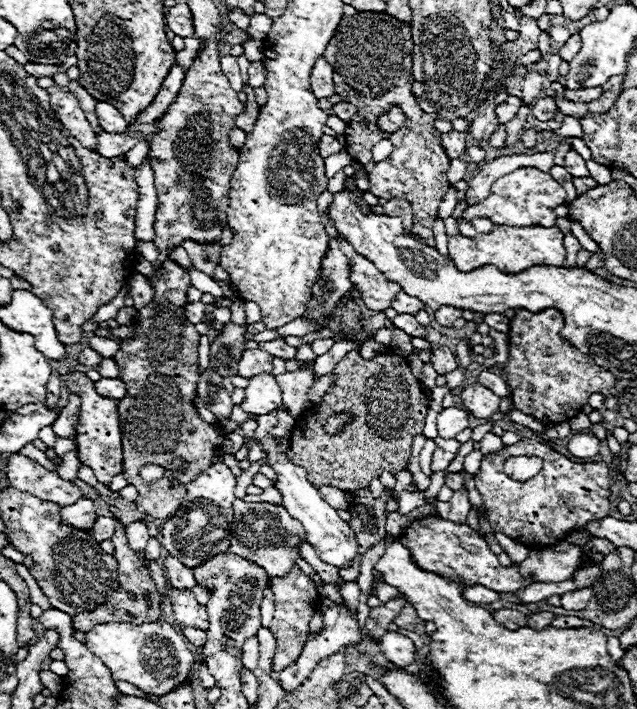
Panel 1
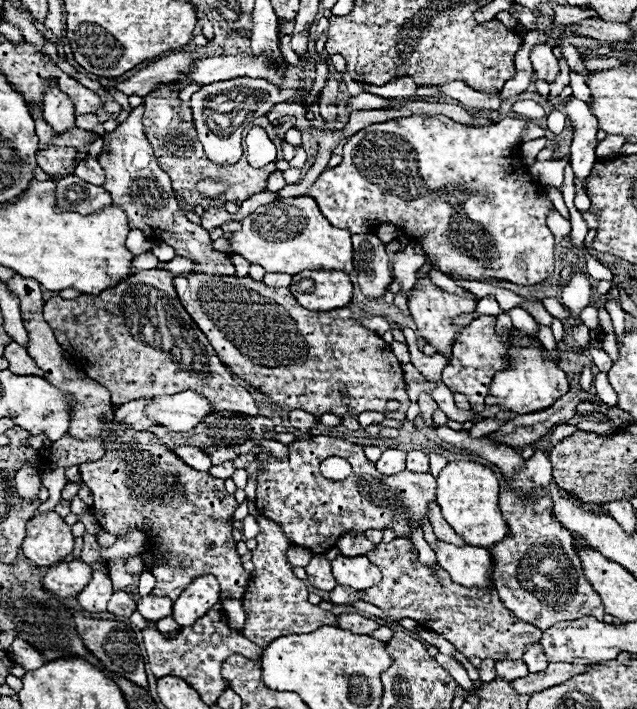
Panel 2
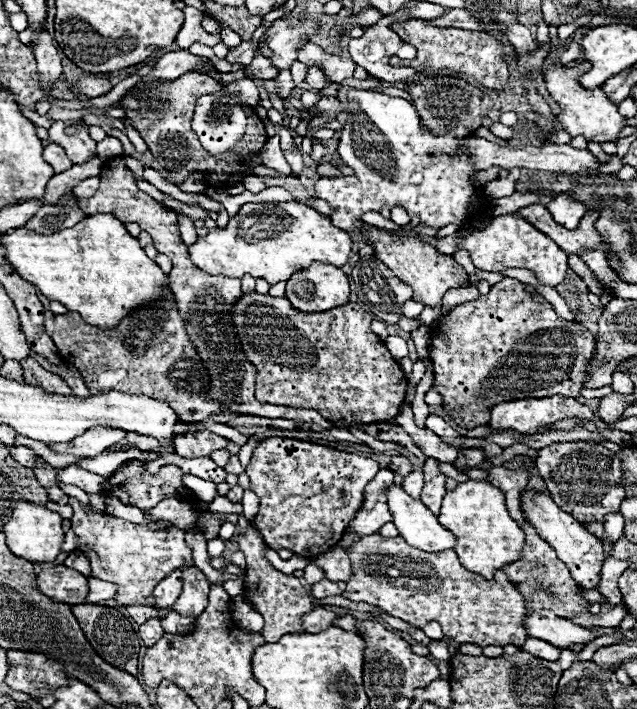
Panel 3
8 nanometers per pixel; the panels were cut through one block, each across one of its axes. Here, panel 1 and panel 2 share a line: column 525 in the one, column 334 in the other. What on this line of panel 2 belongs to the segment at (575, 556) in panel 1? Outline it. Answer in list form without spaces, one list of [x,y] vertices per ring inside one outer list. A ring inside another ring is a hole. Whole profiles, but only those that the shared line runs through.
[[[338,556],[332,562],[332,572],[342,586],[350,586],[354,590],[366,590],[382,580],[378,566],[374,566],[366,556]]]

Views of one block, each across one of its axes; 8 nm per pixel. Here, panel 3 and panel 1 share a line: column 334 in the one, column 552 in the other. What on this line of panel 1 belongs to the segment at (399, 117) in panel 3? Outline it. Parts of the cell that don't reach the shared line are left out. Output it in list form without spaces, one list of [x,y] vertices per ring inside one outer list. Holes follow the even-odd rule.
[[[518,168],[500,176],[490,190],[490,196],[476,206],[470,206],[462,218],[486,216],[500,226],[556,226],[554,208],[566,202],[566,190],[546,172],[536,168]]]

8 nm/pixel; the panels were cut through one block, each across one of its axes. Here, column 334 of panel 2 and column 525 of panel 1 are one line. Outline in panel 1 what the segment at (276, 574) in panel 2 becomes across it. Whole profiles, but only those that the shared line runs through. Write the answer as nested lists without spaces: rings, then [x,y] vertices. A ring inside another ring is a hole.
[[[498,610],[498,612],[494,612],[494,620],[508,630],[516,630],[516,628],[526,626],[526,618],[528,616],[518,612],[518,610]]]

